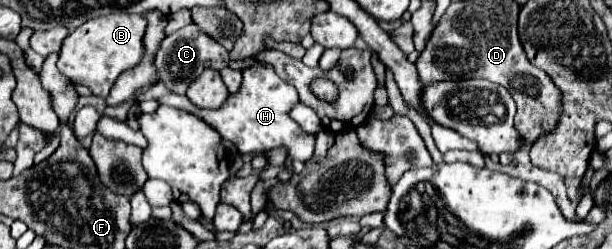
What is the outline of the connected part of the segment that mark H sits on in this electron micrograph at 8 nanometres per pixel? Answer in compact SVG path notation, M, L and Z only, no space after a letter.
M259 63L241 71L243 81L237 93L229 93L227 101L219 109L199 109L187 97L167 93L157 99L159 105L169 105L175 109L185 109L195 117L201 117L207 125L217 129L217 133L231 141L239 153L263 153L267 149L285 147L287 159L291 161L309 161L313 155L315 135L309 135L301 129L297 121L289 117L289 111L299 103L299 93L293 85L285 83L269 63Z

